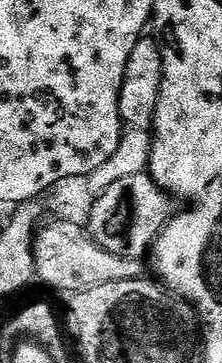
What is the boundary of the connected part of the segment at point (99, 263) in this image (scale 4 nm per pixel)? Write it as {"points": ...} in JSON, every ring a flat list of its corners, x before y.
{"points":[[58,218,53,222,54,224,46,223,38,227,37,237,33,239,36,279,42,280,47,287,54,288,57,292,65,292,64,294,72,294,91,290,107,282,139,280,146,275,146,265,142,261,129,260,126,256,111,254,111,250,103,250,103,246,93,241,88,227,72,225,71,222]]}

